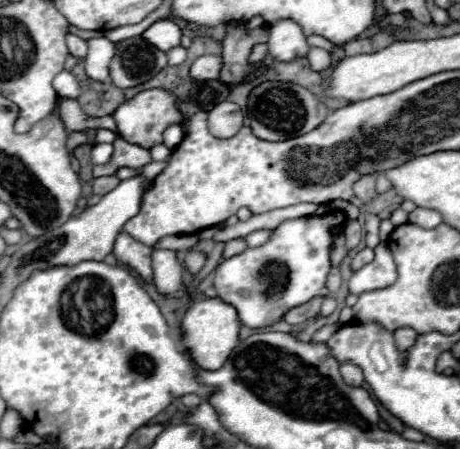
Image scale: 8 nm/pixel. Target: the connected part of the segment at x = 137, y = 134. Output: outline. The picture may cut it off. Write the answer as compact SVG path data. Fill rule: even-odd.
M147 89L137 93L135 97L125 101L115 113L113 119L117 123L117 129L121 137L127 143L137 143L139 147L151 149L159 143L163 143L163 131L171 125L179 125L183 121L183 113L177 105L177 97L165 89Z

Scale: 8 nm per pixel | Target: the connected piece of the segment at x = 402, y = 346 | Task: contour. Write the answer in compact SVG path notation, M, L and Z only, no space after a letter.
M409 327L397 329L397 331L395 331L395 341L397 341L399 351L407 351L407 349L415 343L415 337L417 337L417 333L415 333L413 329L409 329Z

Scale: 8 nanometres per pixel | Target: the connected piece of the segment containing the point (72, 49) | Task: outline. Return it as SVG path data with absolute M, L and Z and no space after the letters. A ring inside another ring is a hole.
M67 35L67 47L69 47L69 53L77 59L83 59L87 55L87 41L83 41L75 35Z

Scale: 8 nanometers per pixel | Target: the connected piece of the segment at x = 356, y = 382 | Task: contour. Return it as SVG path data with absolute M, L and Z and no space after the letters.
M343 363L341 365L341 375L345 379L345 383L349 383L351 387L361 387L363 385L363 373L359 367L351 365L351 363Z

